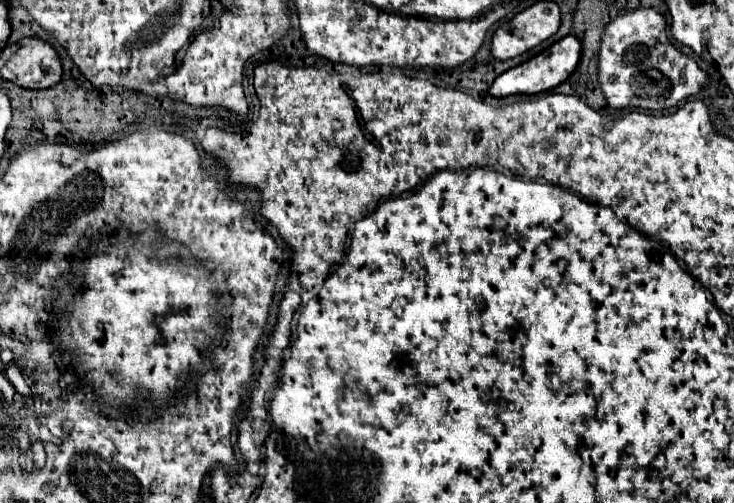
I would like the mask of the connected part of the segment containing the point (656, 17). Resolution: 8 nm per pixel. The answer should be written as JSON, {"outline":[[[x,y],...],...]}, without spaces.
{"outline":[[[651,8],[627,12],[607,26],[599,52],[599,84],[609,106],[665,110],[671,108],[671,104],[699,92],[707,74],[691,56],[677,50],[667,40],[665,32],[665,18]]]}

